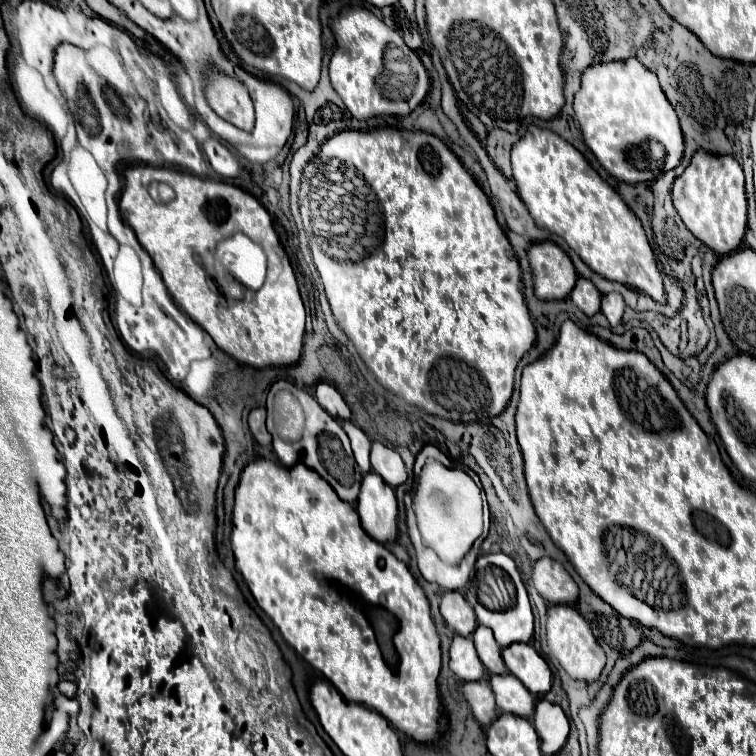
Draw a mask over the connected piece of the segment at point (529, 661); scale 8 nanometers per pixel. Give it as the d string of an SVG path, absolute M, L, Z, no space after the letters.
M514 643L502 651L506 669L518 677L530 693L542 695L552 687L552 671L530 643Z

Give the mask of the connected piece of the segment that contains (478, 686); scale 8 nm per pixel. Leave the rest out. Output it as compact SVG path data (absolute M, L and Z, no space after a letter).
M480 679L480 681L472 681L472 683L462 683L460 693L464 695L474 719L482 727L488 727L496 719L498 707L494 703L494 693L492 693L488 681Z

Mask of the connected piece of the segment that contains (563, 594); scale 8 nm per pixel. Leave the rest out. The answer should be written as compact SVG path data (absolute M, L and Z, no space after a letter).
M542 557L534 563L532 581L538 593L552 605L554 603L572 605L578 599L578 585L568 575L568 571L550 557Z

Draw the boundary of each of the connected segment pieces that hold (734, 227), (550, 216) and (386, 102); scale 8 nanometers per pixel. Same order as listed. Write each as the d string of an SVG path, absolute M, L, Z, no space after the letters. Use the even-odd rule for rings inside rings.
M698 149L686 171L674 181L672 201L688 229L716 255L728 255L742 243L748 225L744 171L734 157L710 155Z
M530 125L512 149L512 171L520 199L534 223L560 235L580 259L608 281L618 281L664 303L662 277L638 217L568 141Z
M366 7L342 9L330 19L330 29L336 41L336 51L330 59L332 87L356 119L366 121L378 115L404 117L424 101L430 89L430 79L422 61L404 45L402 37L386 27L372 11ZM390 47L394 49L394 73L384 73L384 55Z

